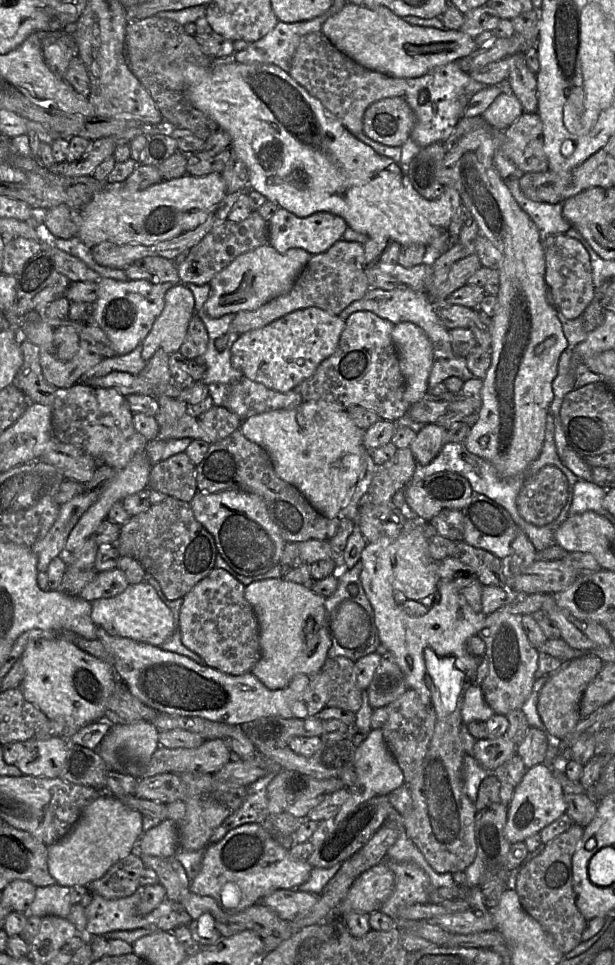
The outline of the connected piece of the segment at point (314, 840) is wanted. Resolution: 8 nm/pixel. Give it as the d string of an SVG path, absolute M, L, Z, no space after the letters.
M381 728L372 729L363 743L357 747L353 768L357 774L357 780L354 785L350 786L350 795L334 814L319 822L316 831L309 839L314 849L323 844L336 830L340 822L359 804L376 796L389 795L390 792L405 783L403 771L389 751Z

